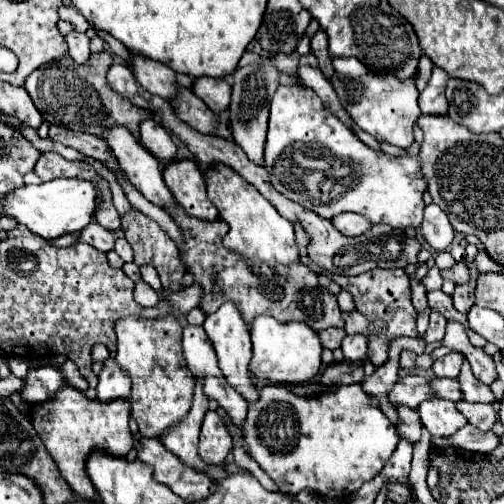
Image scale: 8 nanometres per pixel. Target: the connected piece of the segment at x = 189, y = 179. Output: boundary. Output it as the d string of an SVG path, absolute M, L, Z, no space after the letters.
M181 159L181 161L171 161L163 169L163 179L173 197L177 199L179 205L185 207L187 213L199 219L217 219L217 207L209 201L207 189L205 189L205 179L197 167L195 161L191 159Z

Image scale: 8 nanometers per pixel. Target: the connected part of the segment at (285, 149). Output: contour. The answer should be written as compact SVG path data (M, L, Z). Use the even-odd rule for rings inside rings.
M281 85L271 101L269 133L265 143L265 165L271 177L271 185L287 199L315 211L317 215L331 219L339 213L351 211L367 217L369 223L385 223L393 229L417 229L423 219L423 193L427 191L427 179L421 173L419 143L413 143L405 155L395 157L383 151L375 151L361 143L357 135L341 123L321 101L313 89L299 85ZM325 155L353 165L355 181L343 179L341 185L325 173L313 169L315 161L327 159Z

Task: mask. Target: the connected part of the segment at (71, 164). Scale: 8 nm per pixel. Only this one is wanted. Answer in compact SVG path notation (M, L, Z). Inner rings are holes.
M43 153L35 165L35 173L43 181L59 179L59 177L79 177L97 185L97 171L81 161L67 161L57 153Z

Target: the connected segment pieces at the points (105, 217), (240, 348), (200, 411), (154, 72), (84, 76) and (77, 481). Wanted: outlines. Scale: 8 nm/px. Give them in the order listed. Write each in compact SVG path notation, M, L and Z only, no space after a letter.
M99 177L99 189L101 189L101 205L95 213L95 221L103 227L109 227L111 231L121 229L121 221L119 221L119 213L111 201L111 187L107 183L107 179Z
M223 303L215 313L207 315L205 323L205 333L209 337L209 341L213 343L217 361L219 361L219 369L223 371L223 377L227 379L227 383L241 395L247 399L247 403L255 403L255 399L259 399L259 393L253 385L251 373L249 373L249 363L251 363L251 339L249 339L249 331L243 325L243 319L239 317L239 311L235 311L233 303Z
M199 375L199 385L195 387L195 399L193 399L193 405L191 405L191 411L181 419L177 421L175 425L171 425L171 429L167 433L161 435L161 443L171 451L175 453L181 461L185 461L187 465L191 467L197 467L199 471L205 471L207 475L211 475L213 479L223 479L227 477L229 473L223 469L223 467L211 467L207 463L203 463L203 459L199 457L197 453L197 441L199 441L199 431L201 431L201 423L203 423L203 417L207 413L207 395L203 393L203 375Z
M131 53L131 67L135 79L149 91L163 99L173 99L177 95L175 71L163 63L157 63L145 55Z
M107 51L91 53L89 61L83 65L77 65L69 55L51 61L39 69L35 69L27 81L25 89L31 95L35 107L43 115L45 121L51 125L61 125L73 131L85 131L97 137L103 137L105 127L125 125L135 137L139 137L139 123L143 117L153 117L149 111L141 111L139 107L131 105L125 97L121 97L117 91L113 91L105 79L109 67L113 63L113 57Z
M65 387L59 389L59 393L49 397L47 401L37 403L37 407L33 405L29 409L29 415L45 449L57 463L63 479L71 485L75 495L97 501L97 491L93 489L89 475L85 473L85 459L95 447L117 457L125 457L131 451L133 437L129 431L129 411L131 405L127 399L101 403L97 399L87 399L85 393L73 387Z

